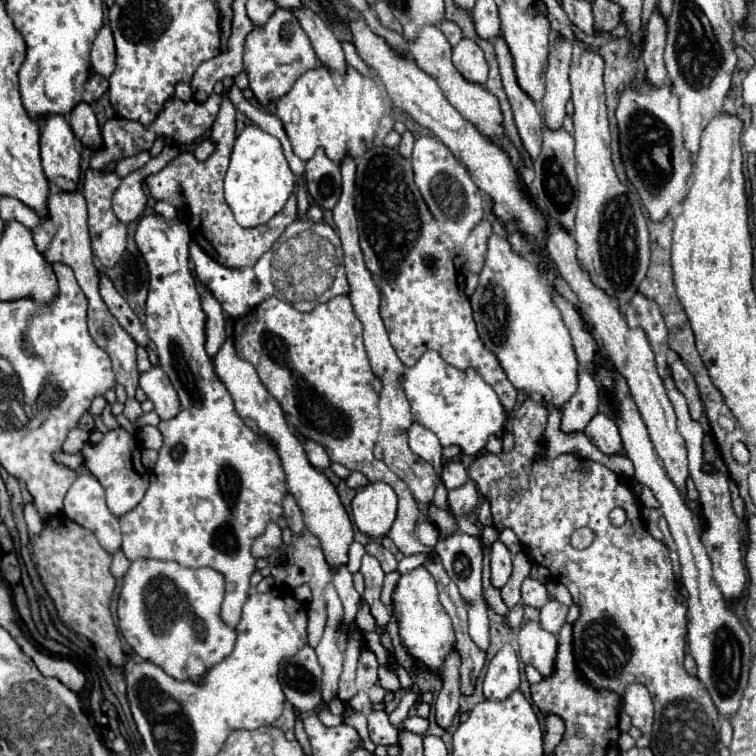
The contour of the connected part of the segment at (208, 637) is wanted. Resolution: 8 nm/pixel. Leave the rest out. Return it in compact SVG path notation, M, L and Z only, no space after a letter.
M139 559L131 563L131 569L123 577L123 587L119 591L117 617L121 635L139 657L159 665L167 675L179 681L197 681L207 669L211 669L211 665L223 661L223 657L227 657L235 645L235 629L227 627L219 615L223 591L225 577L211 567L189 569L175 561Z

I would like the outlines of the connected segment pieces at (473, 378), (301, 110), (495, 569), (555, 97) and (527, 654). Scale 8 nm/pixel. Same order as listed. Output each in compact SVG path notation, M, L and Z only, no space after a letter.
M425 351L413 367L405 367L401 385L409 399L413 421L431 429L443 447L457 445L463 455L479 455L491 435L503 435L507 413L495 391L475 369L461 371L447 365L439 351Z
M319 65L313 71L301 75L293 89L277 101L277 117L283 121L283 127L293 145L293 153L309 161L319 147L325 149L327 157L335 163L341 163L343 157L361 157L373 145L375 127L383 117L383 103L379 99L379 89L371 79L361 77L355 69L349 67L349 73L343 85L335 85L329 69Z
M495 541L490 551L490 573L493 587L501 589L511 577L511 569L513 569L513 557L509 549L501 541Z
M561 39L559 49L549 53L547 91L545 97L541 99L541 111L547 129L559 129L565 119L565 105L571 97L569 61L571 61L571 41Z
M527 621L517 637L519 655L525 665L533 665L541 675L551 675L555 665L557 635L547 633L539 623Z

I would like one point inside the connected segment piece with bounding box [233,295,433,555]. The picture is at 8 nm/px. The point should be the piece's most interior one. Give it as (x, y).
(314, 364)

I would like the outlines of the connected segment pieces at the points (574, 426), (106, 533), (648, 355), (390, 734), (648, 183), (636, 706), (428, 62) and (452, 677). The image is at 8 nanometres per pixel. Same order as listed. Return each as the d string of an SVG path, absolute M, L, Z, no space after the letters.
M579 373L577 393L563 405L561 431L575 433L583 431L587 423L599 413L599 385L591 381L591 373Z
M79 475L65 495L63 513L77 525L89 529L99 539L101 547L109 553L119 551L121 531L119 519L111 515L105 505L105 491L101 483L91 475Z
M559 229L557 233L549 233L547 253L549 253L551 261L555 263L559 275L569 283L573 293L579 297L583 315L587 317L587 321L591 321L591 325L595 329L595 337L599 337L599 341L603 341L603 351L613 361L615 369L619 369L619 375L625 377L631 397L647 425L649 439L651 439L657 455L665 463L669 479L679 487L679 491L685 497L685 481L689 477L687 449L683 445L683 437L677 431L675 411L671 409L671 401L669 401L667 391L663 389L663 381L655 369L655 355L651 353L651 347L647 345L645 333L641 329L635 329L635 331L627 329L625 317L619 313L617 301L613 297L607 297L607 293L603 293L601 289L595 289L595 285L591 285L591 279L587 277L587 273L583 273L583 269L579 269L579 263L575 261L575 239L565 229Z
M367 705L365 717L367 717L367 727L369 727L369 737L375 745L385 745L385 747L397 745L399 731L389 723L385 711L375 711L371 709L371 705Z
M647 81L641 87L629 87L617 107L619 143L629 181L635 185L647 213L653 221L661 221L675 203L681 203L687 195L687 179L691 175L691 153L683 147L679 101L671 93L671 85L651 87Z
M631 683L625 687L623 693L623 711L631 717L633 725L641 729L645 737L651 735L651 725L653 725L653 701L645 685L641 683Z
M425 25L425 27L419 31L417 39L409 41L407 45L409 45L409 55L415 59L417 67L423 69L427 75L431 75L431 77L439 83L439 87L441 87L443 95L447 97L447 101L449 101L467 121L471 121L471 123L473 123L483 135L487 135L487 137L501 135L501 137L503 137L503 143L501 143L501 145L503 145L505 149L513 147L511 141L503 135L503 125L501 125L503 117L501 117L501 109L499 109L497 97L493 97L483 85L469 83L469 81L463 79L463 75L455 69L455 65L453 65L453 61L451 61L451 45L449 45L447 37L441 33L441 29L439 29L437 25Z
M451 651L451 655L447 657L447 661L443 663L441 669L441 679L443 679L443 689L437 695L435 701L435 721L439 727L449 729L449 725L453 723L453 717L459 711L459 667L461 667L461 659L457 651Z

